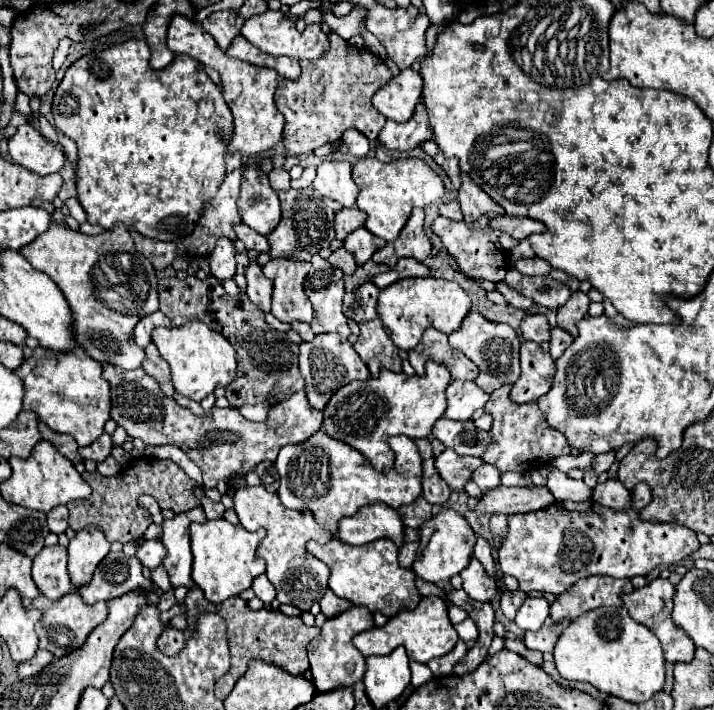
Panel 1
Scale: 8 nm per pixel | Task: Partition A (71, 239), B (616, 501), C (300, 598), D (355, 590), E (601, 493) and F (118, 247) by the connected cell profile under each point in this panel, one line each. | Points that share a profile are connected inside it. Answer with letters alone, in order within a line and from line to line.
A F
B E
C
D

